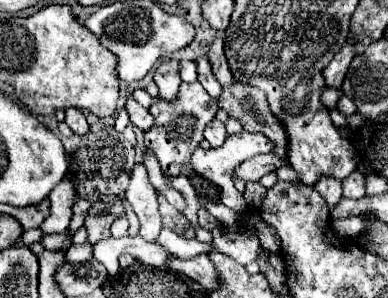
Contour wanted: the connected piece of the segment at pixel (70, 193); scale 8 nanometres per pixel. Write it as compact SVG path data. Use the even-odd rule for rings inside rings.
M64 177L48 195L50 199L50 215L40 225L44 233L62 233L68 229L72 219L72 199L78 197L78 191L74 187L74 181L70 177Z

